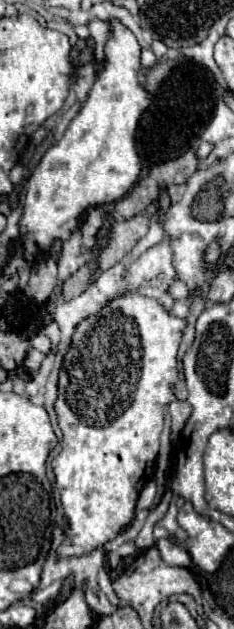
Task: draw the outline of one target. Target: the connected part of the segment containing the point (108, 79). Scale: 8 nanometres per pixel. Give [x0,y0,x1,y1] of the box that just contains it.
[21,18,151,260]

